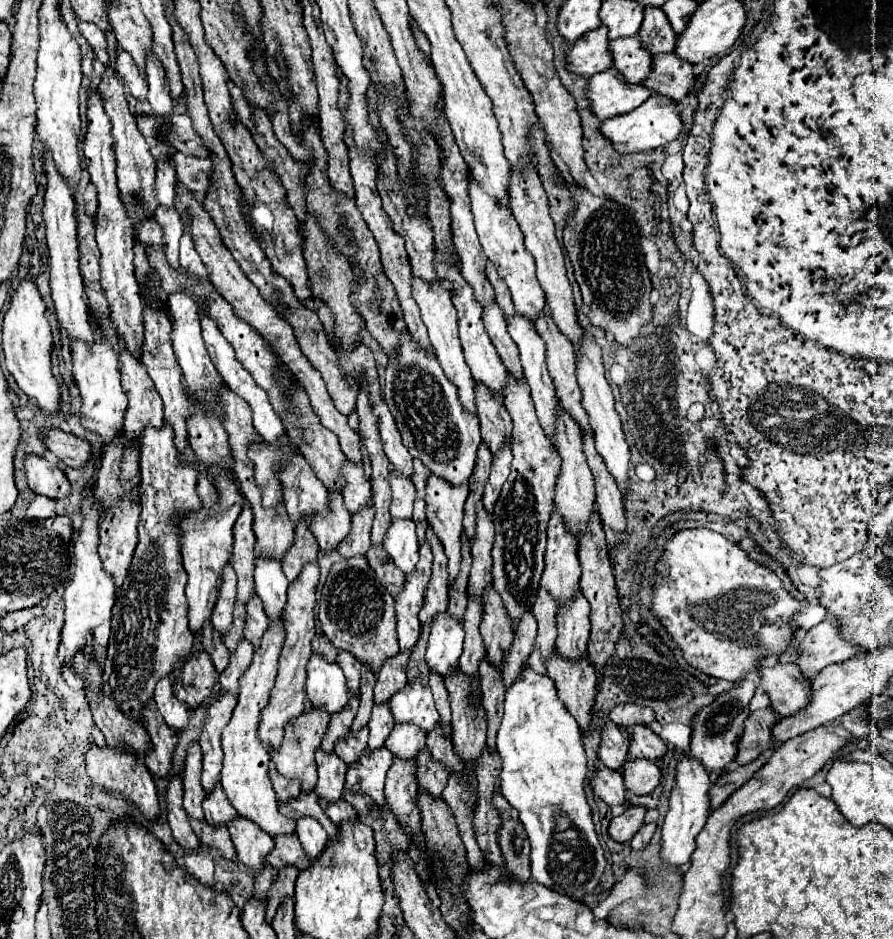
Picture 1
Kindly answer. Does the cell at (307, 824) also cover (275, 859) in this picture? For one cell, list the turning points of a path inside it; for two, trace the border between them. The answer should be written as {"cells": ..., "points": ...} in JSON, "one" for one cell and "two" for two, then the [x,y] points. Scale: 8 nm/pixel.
{"cells":"two","points":[[296,836],[298,836],[311,862]]}

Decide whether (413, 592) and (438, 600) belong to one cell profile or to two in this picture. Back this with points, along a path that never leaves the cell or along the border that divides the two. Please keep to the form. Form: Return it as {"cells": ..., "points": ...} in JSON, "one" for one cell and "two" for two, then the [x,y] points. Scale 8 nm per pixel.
{"cells":"two","points":[[422,627],[419,614],[426,600],[426,589],[431,579],[433,565],[432,550],[427,540]]}

